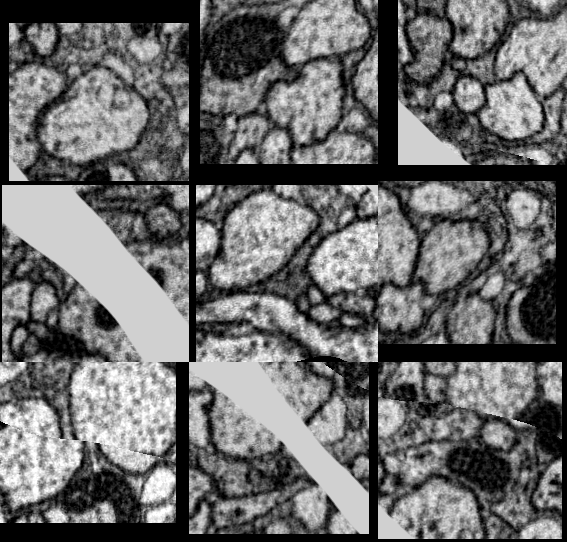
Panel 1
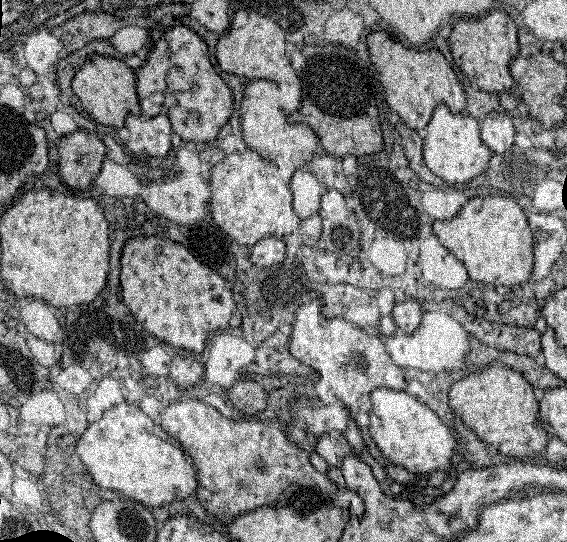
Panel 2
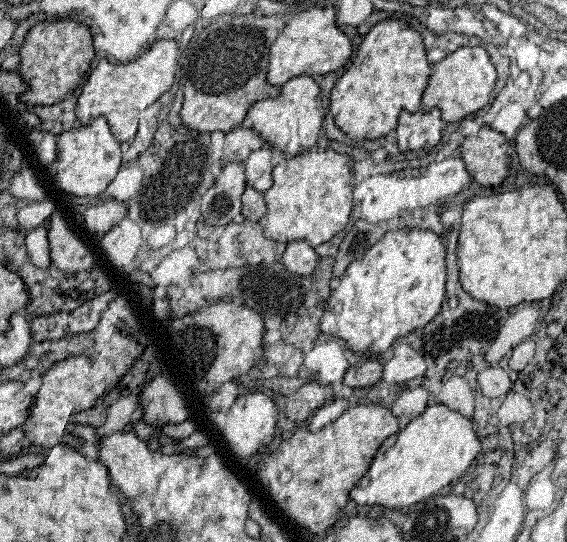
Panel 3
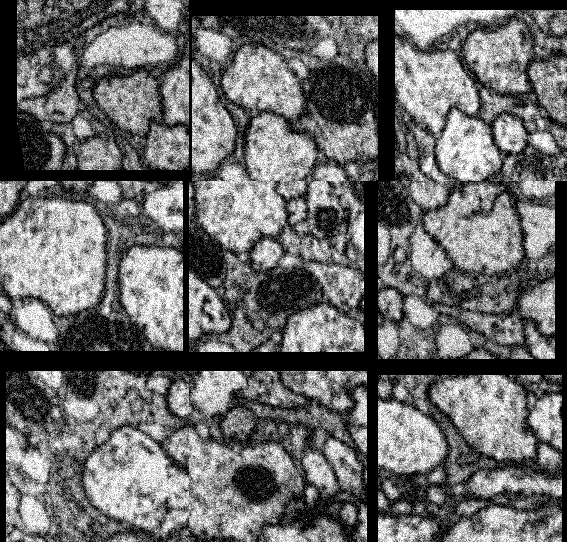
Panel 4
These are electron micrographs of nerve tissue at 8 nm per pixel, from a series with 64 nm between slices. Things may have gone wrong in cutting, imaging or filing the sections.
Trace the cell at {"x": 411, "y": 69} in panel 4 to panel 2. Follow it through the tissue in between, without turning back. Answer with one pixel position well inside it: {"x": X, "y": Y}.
{"x": 414, "y": 82}

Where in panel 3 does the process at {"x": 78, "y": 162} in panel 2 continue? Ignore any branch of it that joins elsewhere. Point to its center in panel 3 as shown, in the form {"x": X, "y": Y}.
{"x": 486, "y": 157}

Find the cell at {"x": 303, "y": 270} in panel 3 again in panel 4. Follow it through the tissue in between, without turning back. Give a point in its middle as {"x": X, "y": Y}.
{"x": 266, "y": 253}

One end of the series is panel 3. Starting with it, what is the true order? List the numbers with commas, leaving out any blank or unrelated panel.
3, 2, 1, 4

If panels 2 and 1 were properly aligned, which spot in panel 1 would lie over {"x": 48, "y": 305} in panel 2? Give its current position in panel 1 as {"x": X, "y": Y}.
{"x": 152, "y": 470}

